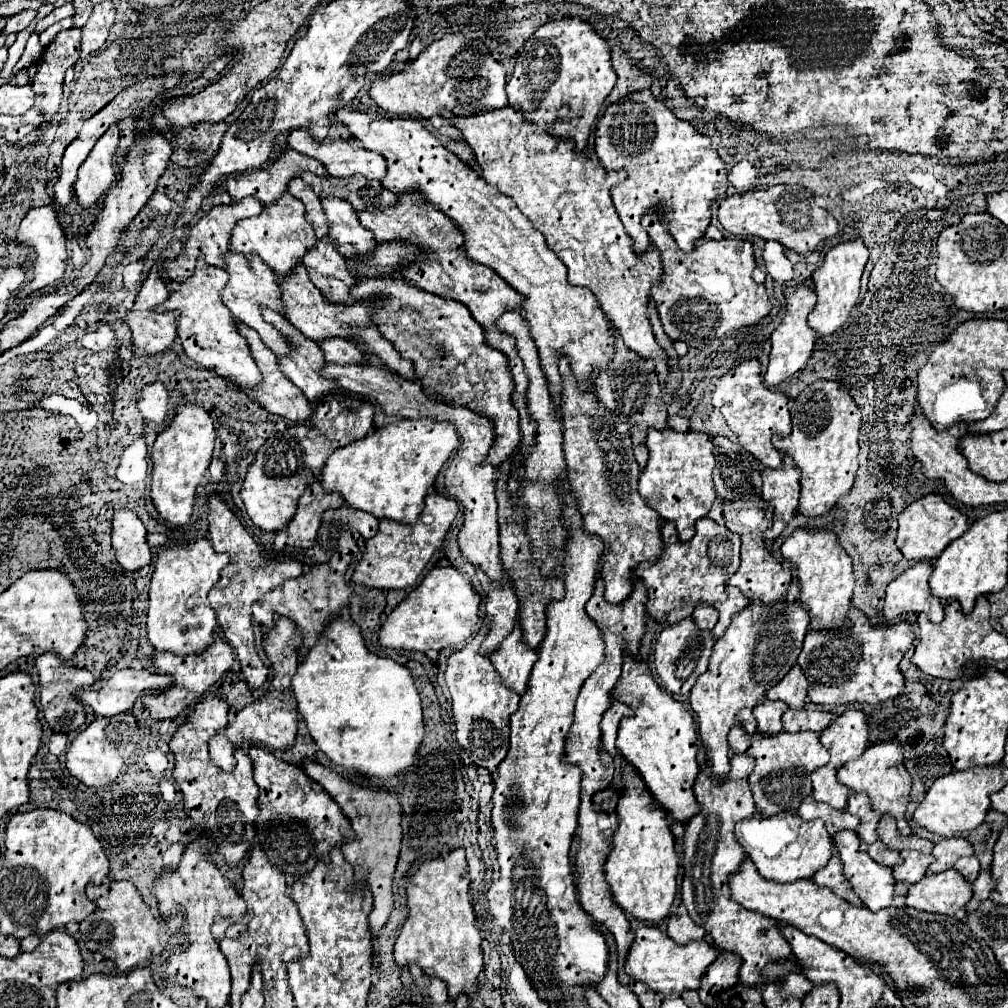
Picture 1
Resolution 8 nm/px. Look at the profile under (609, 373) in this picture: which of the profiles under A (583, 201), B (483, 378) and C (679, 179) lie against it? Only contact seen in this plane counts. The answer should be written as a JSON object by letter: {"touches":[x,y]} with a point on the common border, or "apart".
{"A":{"touches":[635,351]},"B":"apart","C":"apart"}

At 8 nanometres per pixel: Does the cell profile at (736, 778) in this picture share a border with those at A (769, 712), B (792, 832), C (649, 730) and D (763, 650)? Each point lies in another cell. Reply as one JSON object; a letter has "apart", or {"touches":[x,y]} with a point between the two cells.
{"A":"apart","B":{"touches":[735,835]},"C":{"touches":[695,797]},"D":{"touches":[721,775]}}

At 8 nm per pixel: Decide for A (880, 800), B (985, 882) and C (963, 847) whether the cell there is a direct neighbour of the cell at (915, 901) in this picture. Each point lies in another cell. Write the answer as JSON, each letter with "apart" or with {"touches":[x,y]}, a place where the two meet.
{"A":"apart","B":{"touches":[970,898]},"C":{"touches":[940,872]}}

